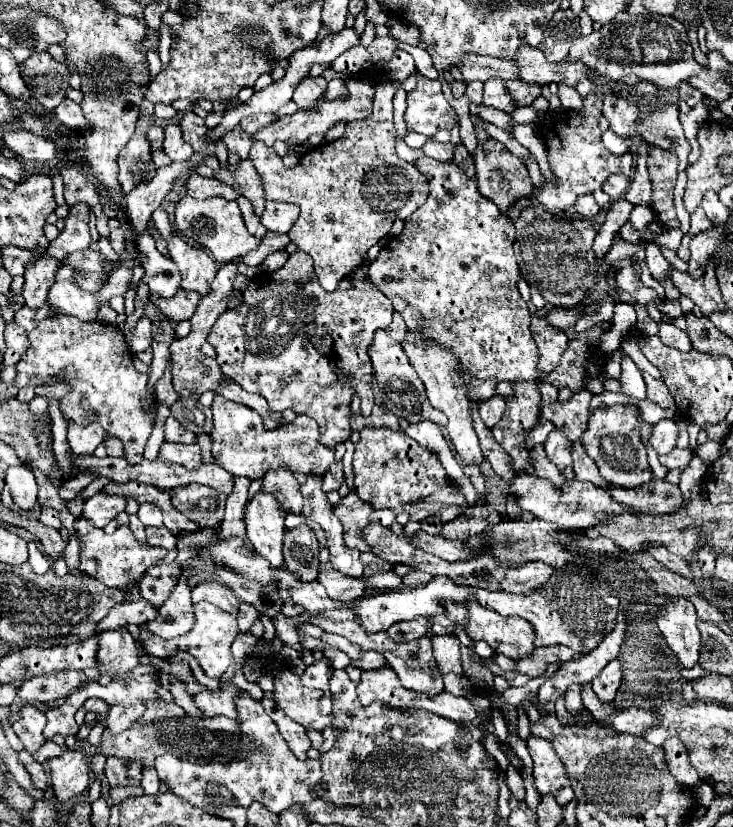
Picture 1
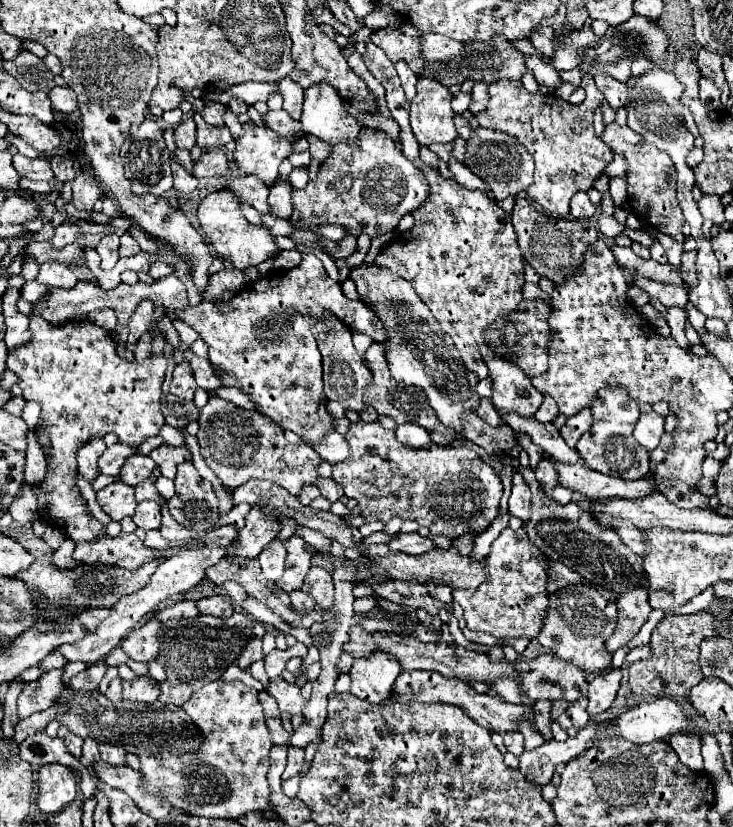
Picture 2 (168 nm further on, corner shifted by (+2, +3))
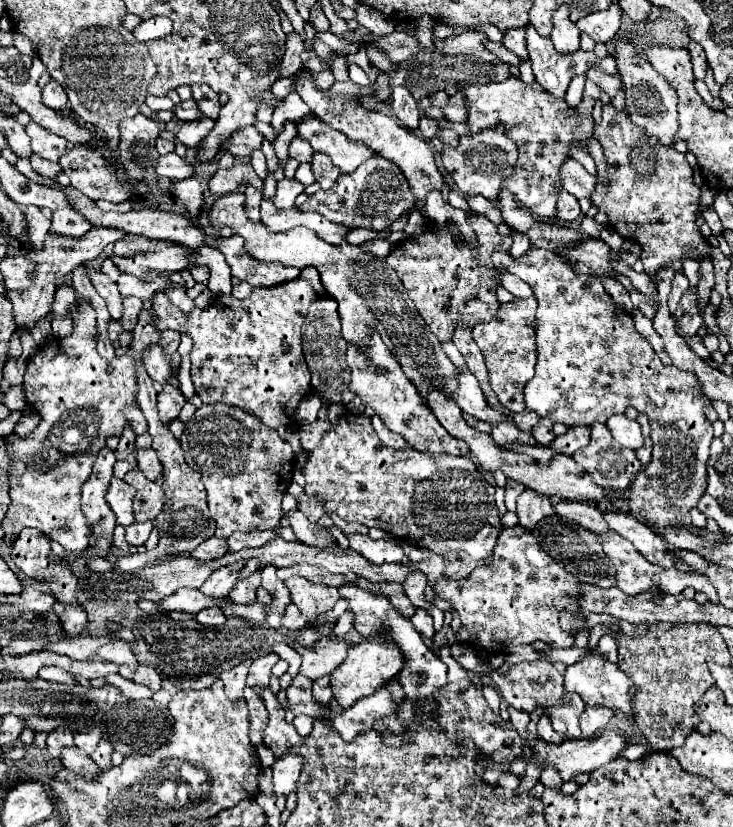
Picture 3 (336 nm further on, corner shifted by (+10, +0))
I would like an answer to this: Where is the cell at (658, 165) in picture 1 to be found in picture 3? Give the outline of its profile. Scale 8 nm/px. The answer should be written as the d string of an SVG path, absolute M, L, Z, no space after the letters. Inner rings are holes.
M604 106L602 120L594 126L594 138L604 150L610 182L598 182L590 200L608 214L608 226L614 232L642 246L644 272L658 272L666 262L682 258L690 246L700 250L700 258L710 254L706 238L698 228L694 230L700 188L694 186L692 168L684 154L660 146L642 128L630 124L626 112L616 112L612 106ZM634 232L642 236L632 236Z

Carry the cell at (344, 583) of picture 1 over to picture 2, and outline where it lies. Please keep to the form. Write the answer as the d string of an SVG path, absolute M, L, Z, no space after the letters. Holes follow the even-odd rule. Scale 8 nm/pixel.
M312 567L308 571L308 575L304 577L302 591L310 593L318 607L322 607L322 609L330 609L332 607L334 583L332 583L332 575L328 571L324 571L322 567Z

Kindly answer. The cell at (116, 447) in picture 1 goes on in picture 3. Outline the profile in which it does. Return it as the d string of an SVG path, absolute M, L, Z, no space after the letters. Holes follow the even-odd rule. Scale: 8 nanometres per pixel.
M130 470L124 476L124 482L132 484L136 488L136 496L134 496L136 520L140 520L140 522L156 520L156 516L162 510L162 504L166 500L164 490L156 482L150 482L140 470Z

